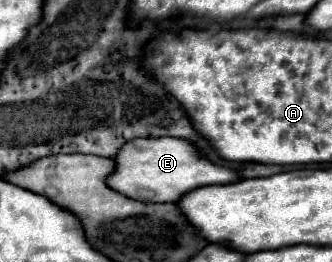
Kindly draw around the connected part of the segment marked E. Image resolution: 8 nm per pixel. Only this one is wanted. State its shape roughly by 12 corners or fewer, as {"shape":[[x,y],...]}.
{"shape":[[173,137],[131,139],[111,189],[175,203],[191,189],[233,183],[235,171]]}

